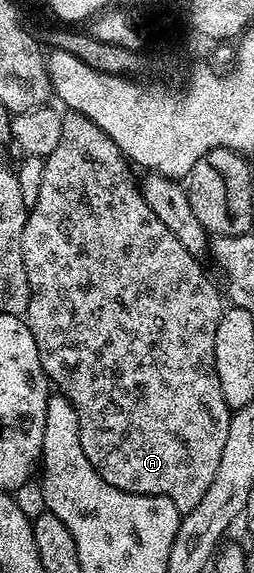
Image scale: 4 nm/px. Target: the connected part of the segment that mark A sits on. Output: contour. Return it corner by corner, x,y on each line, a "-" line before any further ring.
66,110
62,114
60,144
56,144
56,152
48,155
41,166
42,179
38,182
38,195
32,198
22,233
22,255
30,285
30,303
24,321
36,340
42,371
57,391
76,408
80,448
84,448
88,464
96,468
104,481
112,484
112,488
120,488
129,494
151,494
172,500
179,515
192,512
192,508
204,500
204,492
208,492
212,480
216,480
216,468
220,468
220,455
224,453
224,440
228,440
228,424
232,413
230,405
224,400
224,392
220,392
220,376
216,372
214,355
216,328
220,328
224,309
223,295
218,295
217,288
202,271
203,263
193,258
185,250
184,244
180,244
172,232
168,232
160,216
148,208
139,183
136,178
134,182
130,175
132,166
126,155
95,122
88,120
88,116
75,110

